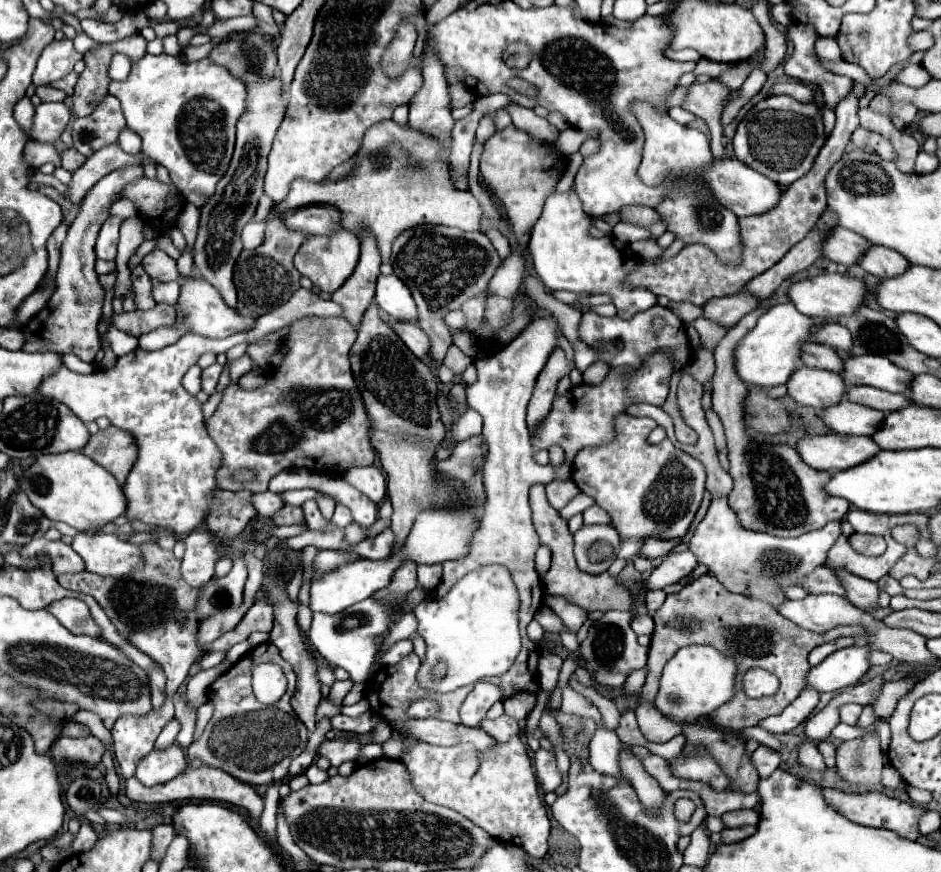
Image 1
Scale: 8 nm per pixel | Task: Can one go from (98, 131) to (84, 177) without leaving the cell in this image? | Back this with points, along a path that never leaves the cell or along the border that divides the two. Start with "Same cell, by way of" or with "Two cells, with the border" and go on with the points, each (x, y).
Two cells, with the border (87, 158), (91, 157), (96, 151), (102, 149), (102, 147), (107, 147), (108, 145), (117, 142)

